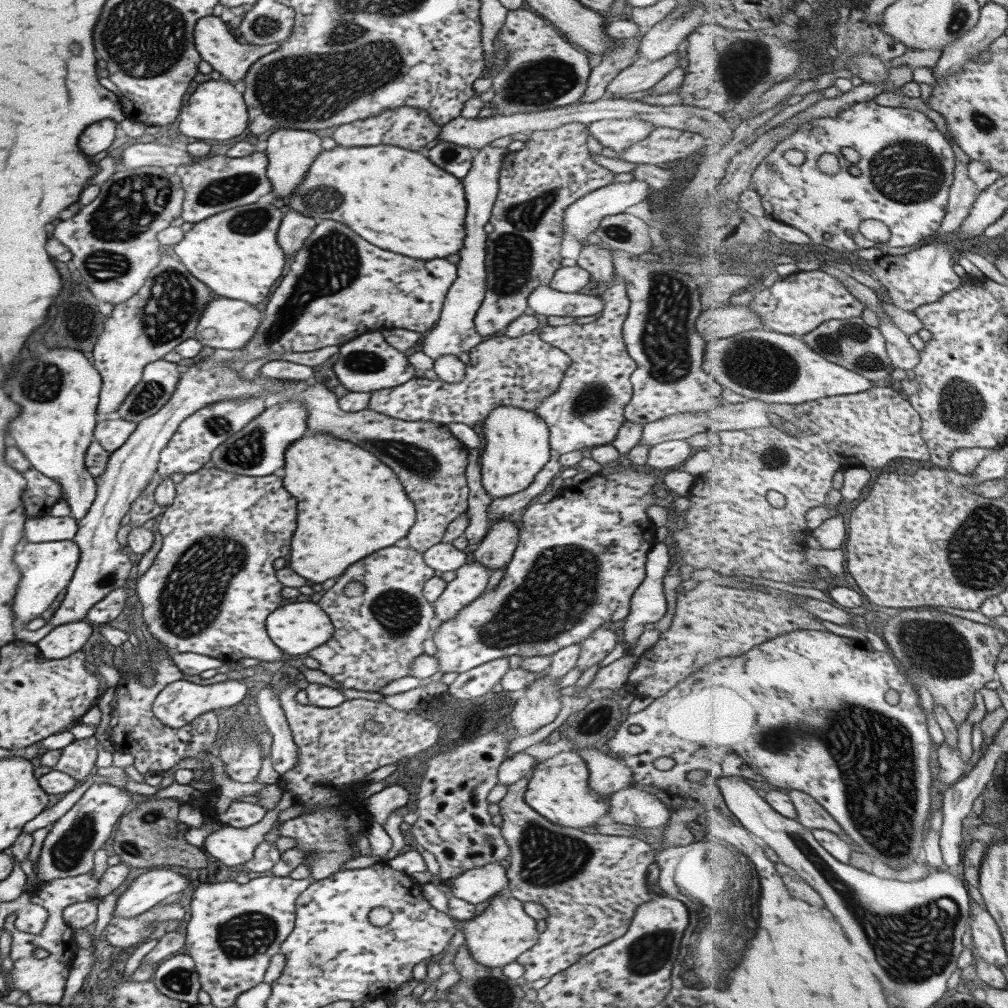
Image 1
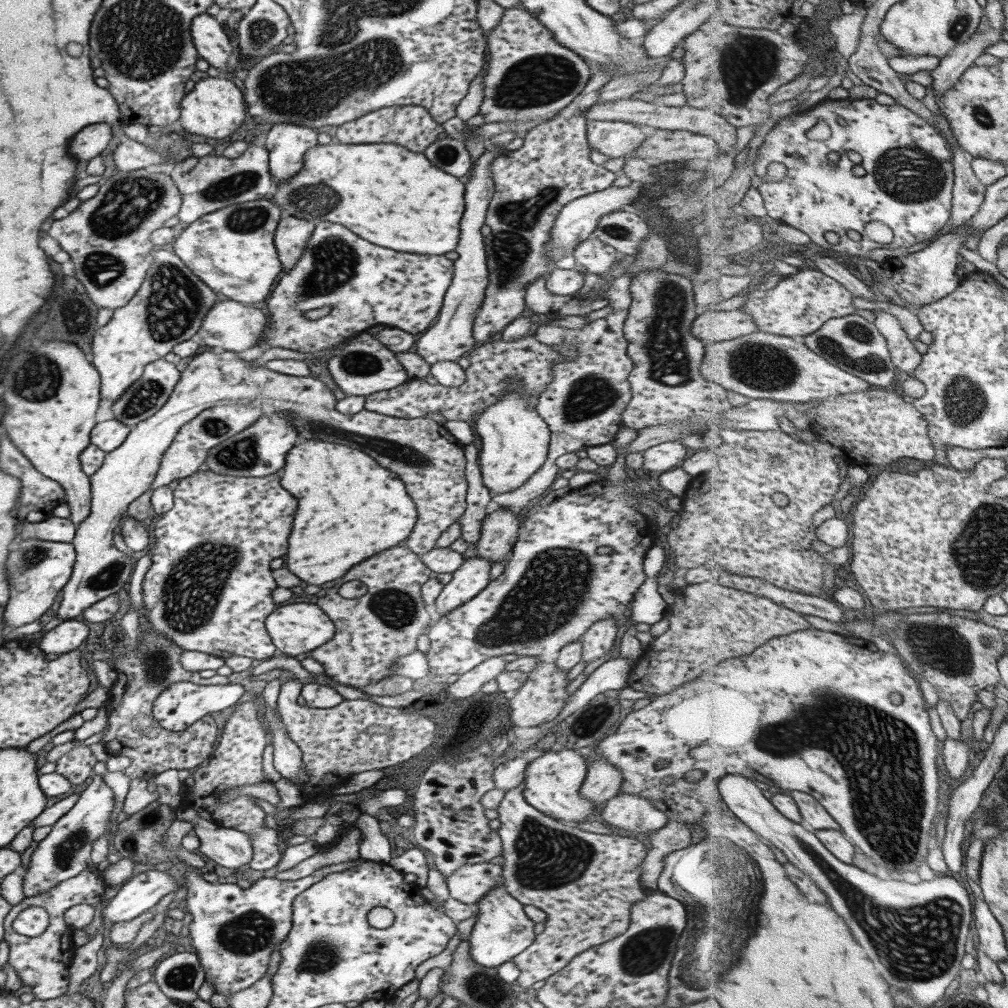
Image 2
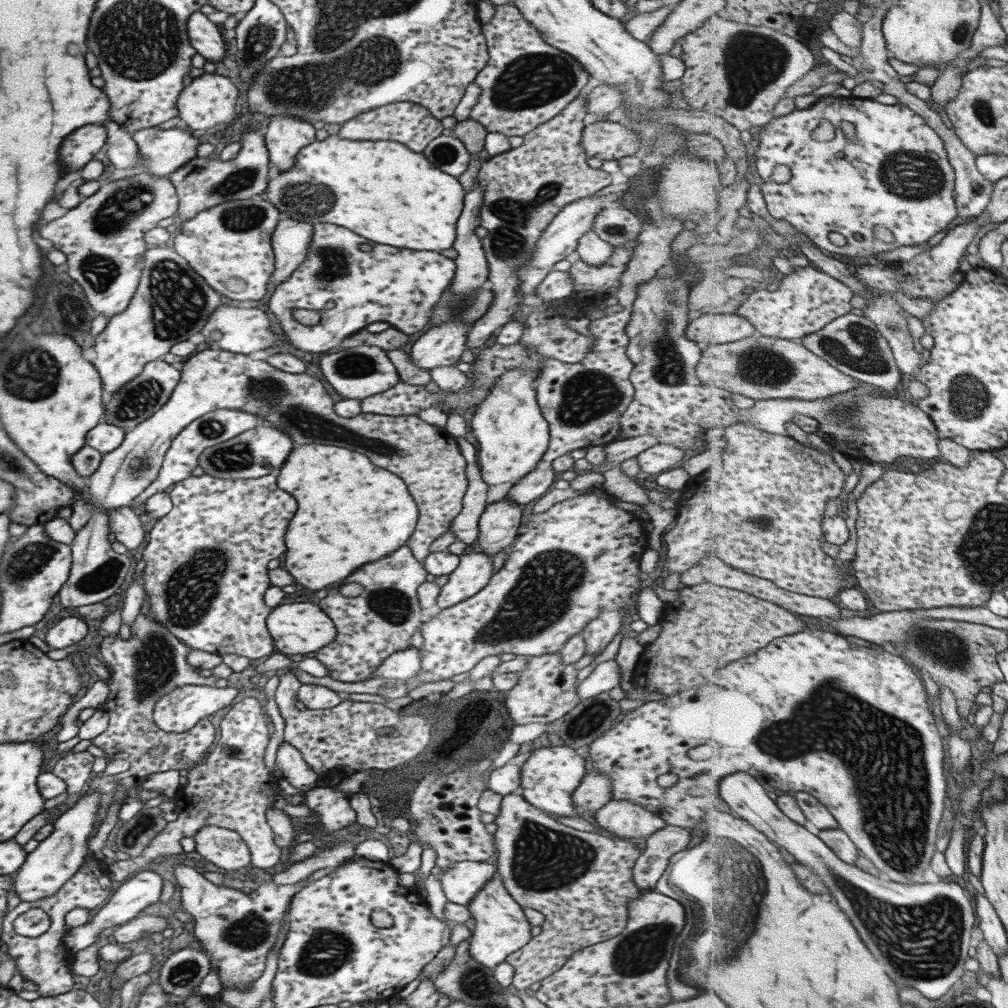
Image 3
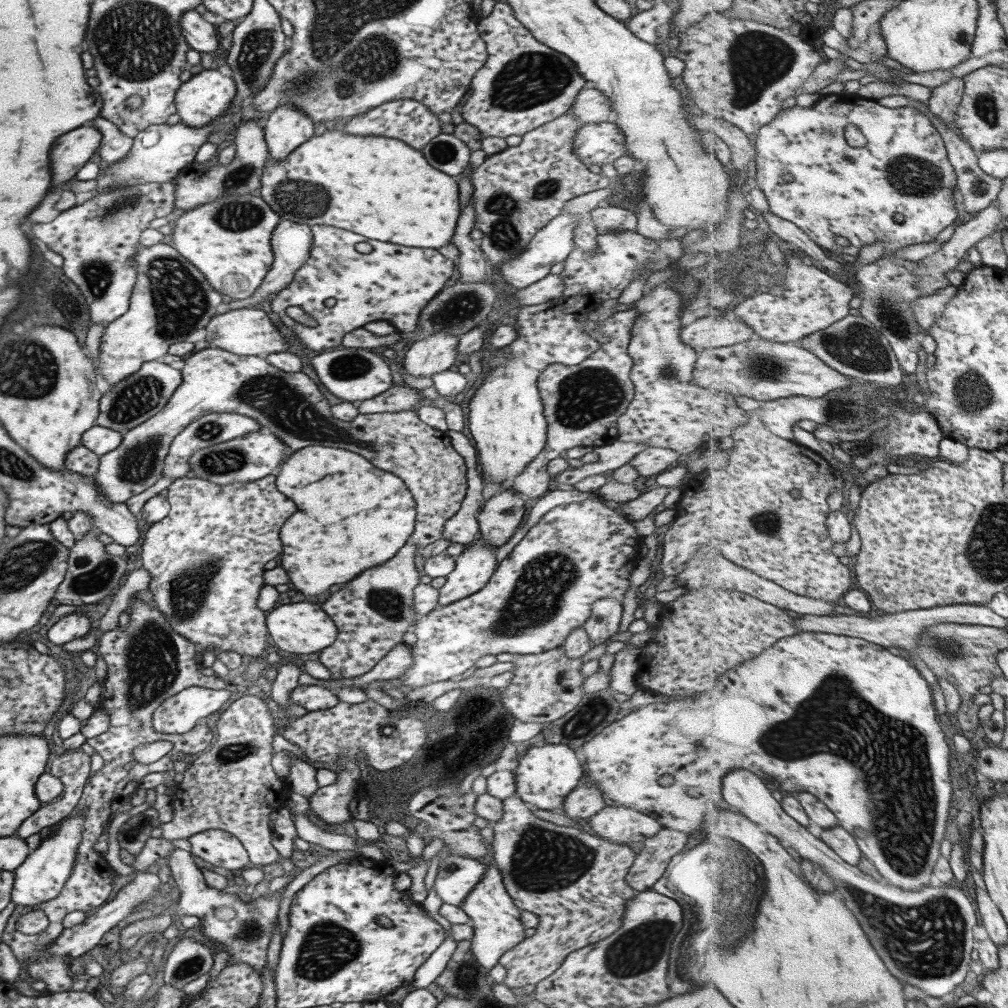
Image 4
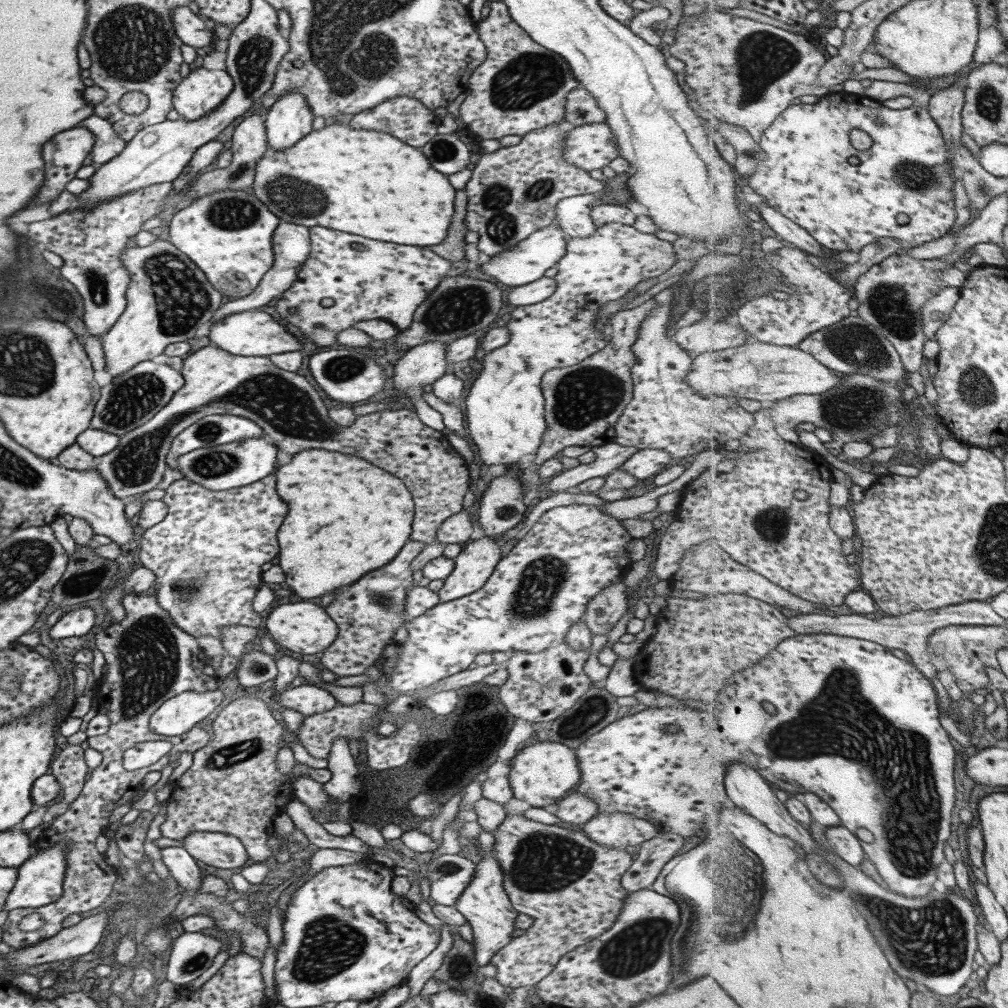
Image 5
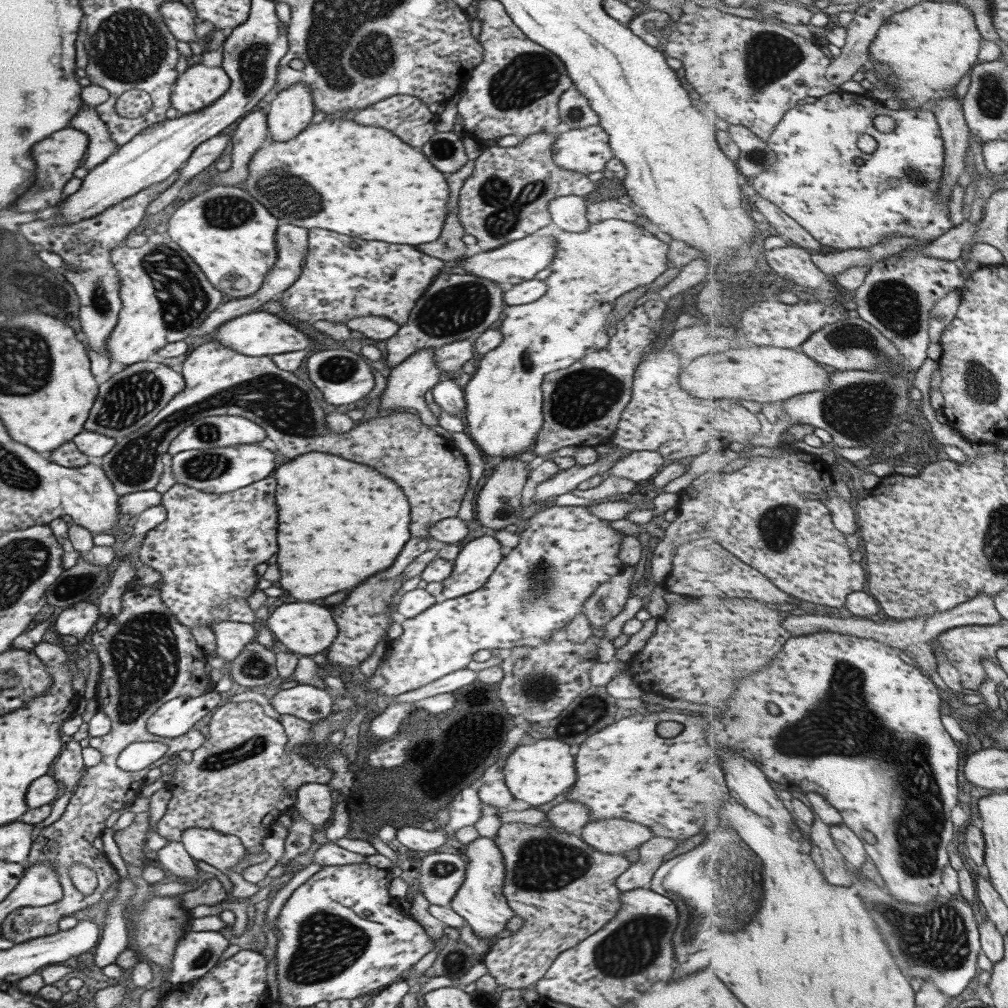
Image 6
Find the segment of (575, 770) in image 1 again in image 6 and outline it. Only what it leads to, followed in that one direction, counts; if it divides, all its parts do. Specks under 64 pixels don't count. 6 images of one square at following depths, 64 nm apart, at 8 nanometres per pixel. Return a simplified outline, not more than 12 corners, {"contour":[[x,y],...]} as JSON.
{"contour":[[522,742],[501,768],[531,807],[572,788],[573,749]]}

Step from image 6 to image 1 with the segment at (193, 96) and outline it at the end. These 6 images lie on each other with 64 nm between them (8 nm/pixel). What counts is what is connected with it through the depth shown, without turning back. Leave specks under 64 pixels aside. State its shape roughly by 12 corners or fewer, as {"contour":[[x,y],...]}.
{"contour":[[228,81],[199,83],[179,111],[184,137],[224,141],[248,128]]}

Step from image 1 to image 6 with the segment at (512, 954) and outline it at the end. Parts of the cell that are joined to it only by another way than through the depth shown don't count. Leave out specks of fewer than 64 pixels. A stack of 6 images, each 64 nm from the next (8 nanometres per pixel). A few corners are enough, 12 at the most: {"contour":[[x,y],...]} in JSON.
{"contour":[[493,838],[466,844],[448,906],[477,938],[497,942],[513,916]]}

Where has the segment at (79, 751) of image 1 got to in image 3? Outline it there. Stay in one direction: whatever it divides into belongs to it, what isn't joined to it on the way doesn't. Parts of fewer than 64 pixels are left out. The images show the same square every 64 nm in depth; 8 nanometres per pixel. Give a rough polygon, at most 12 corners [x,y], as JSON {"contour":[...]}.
{"contour":[[85,749],[69,751],[51,772],[65,782],[57,806],[69,809],[82,796],[94,757]]}

